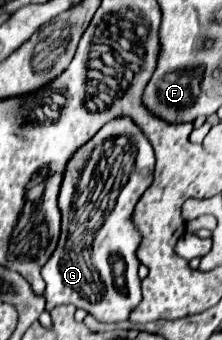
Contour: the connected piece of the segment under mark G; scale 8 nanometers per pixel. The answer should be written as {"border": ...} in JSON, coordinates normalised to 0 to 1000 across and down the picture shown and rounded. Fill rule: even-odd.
{"border":[[[514,350],[477,362],[387,426],[342,444],[297,491],[270,556],[270,715],[189,785],[189,815],[207,826],[207,915],[252,897],[324,891],[387,909],[441,944],[532,950],[568,944],[631,897],[631,774],[613,768],[631,685],[595,650],[595,621],[631,585],[631,568],[649,568],[685,538],[685,497],[685,426],[586,350]],[[514,756],[550,762],[550,809],[523,809]]]}

